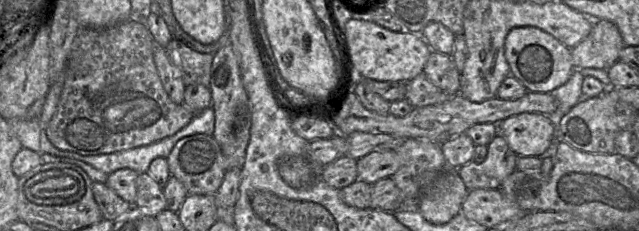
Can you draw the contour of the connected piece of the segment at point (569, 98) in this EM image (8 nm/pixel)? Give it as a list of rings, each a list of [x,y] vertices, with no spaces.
[[[575,70],[564,85],[550,92],[550,94],[552,94],[558,101],[557,109],[548,116],[554,125],[554,139],[549,149],[542,155],[542,157],[552,156],[554,158],[554,163],[558,144],[562,142],[560,121],[562,117],[583,98],[583,79],[584,76],[581,74],[580,70]]]

